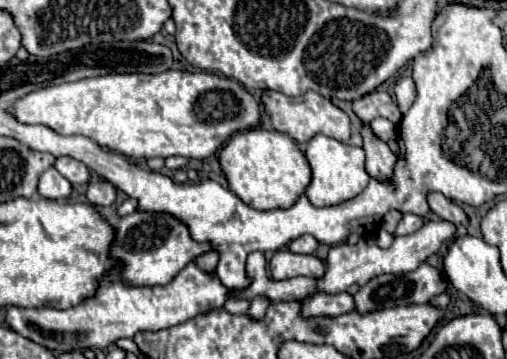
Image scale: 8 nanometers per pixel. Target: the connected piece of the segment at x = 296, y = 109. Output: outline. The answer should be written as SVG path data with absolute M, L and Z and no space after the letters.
M266 91L260 97L260 101L264 105L264 111L272 119L274 129L290 135L298 143L308 143L318 133L328 135L328 137L342 141L342 143L348 143L348 139L350 139L350 117L342 109L338 109L330 99L322 97L316 91L306 91L300 97L288 97L278 91Z

